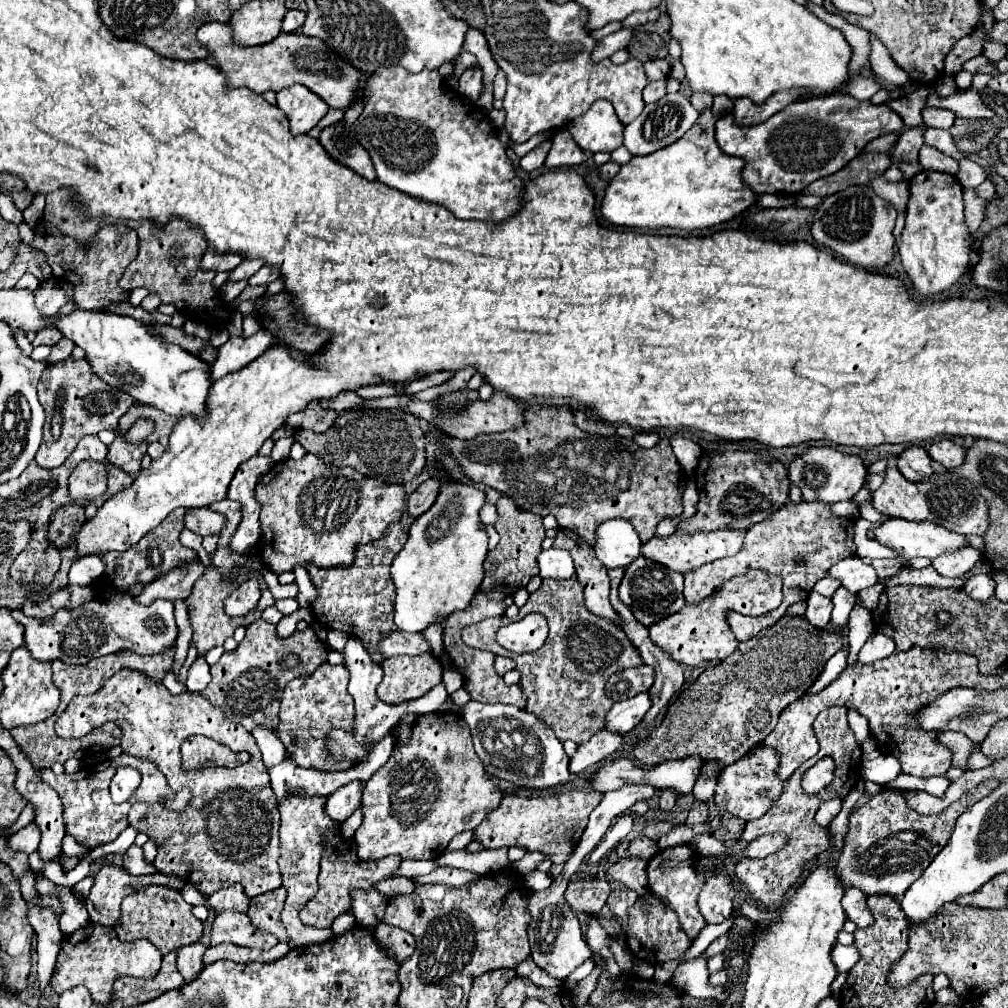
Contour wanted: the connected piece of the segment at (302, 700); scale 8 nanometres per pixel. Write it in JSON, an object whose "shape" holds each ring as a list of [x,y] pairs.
{"shape":[[[323,664],[321,668],[317,668],[317,672],[305,676],[299,676],[295,680],[291,680],[285,690],[283,690],[283,700],[281,700],[281,708],[279,708],[279,738],[285,744],[285,748],[289,752],[293,752],[295,762],[303,768],[317,768],[317,770],[325,770],[325,772],[333,772],[333,770],[347,770],[351,768],[349,760],[341,760],[335,762],[333,756],[325,750],[325,736],[333,730],[333,728],[351,728],[353,724],[353,698],[347,692],[347,684],[349,684],[349,672],[343,666],[331,666],[331,664]]]}

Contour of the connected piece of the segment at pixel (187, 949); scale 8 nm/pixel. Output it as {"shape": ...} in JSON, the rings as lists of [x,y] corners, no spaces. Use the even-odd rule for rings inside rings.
{"shape":[[[201,942],[195,944],[187,944],[179,948],[179,958],[177,958],[177,970],[181,972],[181,976],[185,978],[185,982],[191,982],[199,976],[199,972],[203,970],[203,954],[205,954],[207,946]]]}

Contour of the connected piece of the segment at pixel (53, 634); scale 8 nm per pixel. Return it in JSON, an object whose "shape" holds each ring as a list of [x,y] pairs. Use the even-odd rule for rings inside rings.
{"shape":[[[113,594],[107,600],[89,602],[75,610],[63,608],[57,616],[53,616],[53,620],[45,620],[45,622],[37,618],[27,618],[21,610],[13,610],[13,618],[25,626],[25,648],[31,652],[35,660],[51,662],[55,658],[61,658],[63,662],[69,662],[69,664],[87,664],[91,658],[113,654],[117,650],[131,650],[141,656],[153,656],[153,654],[163,654],[171,650],[177,640],[177,624],[175,624],[173,608],[175,606],[169,600],[157,600],[149,606],[143,606],[143,604],[137,604],[131,594]]]}

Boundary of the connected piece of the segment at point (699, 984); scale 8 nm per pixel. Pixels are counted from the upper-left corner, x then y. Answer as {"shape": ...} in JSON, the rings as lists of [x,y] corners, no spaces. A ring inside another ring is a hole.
{"shape":[[[697,956],[681,966],[677,966],[677,972],[673,974],[671,984],[681,990],[687,996],[695,998],[711,998],[717,1002],[725,1002],[729,992],[725,986],[709,986],[707,984],[707,962],[703,956]]]}

